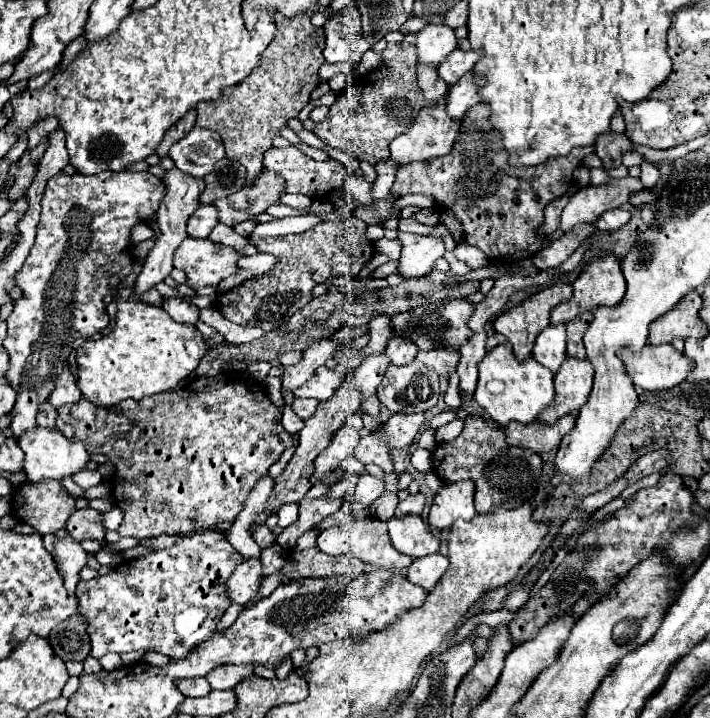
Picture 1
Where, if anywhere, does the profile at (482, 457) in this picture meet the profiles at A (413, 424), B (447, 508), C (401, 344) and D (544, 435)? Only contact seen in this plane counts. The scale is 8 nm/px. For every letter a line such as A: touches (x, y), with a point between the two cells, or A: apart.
A: apart
B: touches (474, 490)
C: apart
D: touches (517, 446)

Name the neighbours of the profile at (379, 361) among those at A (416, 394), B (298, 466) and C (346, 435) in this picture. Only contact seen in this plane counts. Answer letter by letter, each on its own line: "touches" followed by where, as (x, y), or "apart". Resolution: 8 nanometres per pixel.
A: touches (381, 379)
B: touches (356, 385)
C: apart

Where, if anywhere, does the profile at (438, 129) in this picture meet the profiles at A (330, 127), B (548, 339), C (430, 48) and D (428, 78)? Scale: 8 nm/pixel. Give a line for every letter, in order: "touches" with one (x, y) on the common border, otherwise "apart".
A: touches (405, 131)
B: apart
C: apart
D: touches (434, 102)

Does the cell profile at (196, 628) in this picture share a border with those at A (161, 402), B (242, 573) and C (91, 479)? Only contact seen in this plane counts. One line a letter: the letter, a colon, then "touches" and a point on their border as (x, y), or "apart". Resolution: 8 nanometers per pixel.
A: touches (212, 531)
B: touches (226, 580)
C: apart

